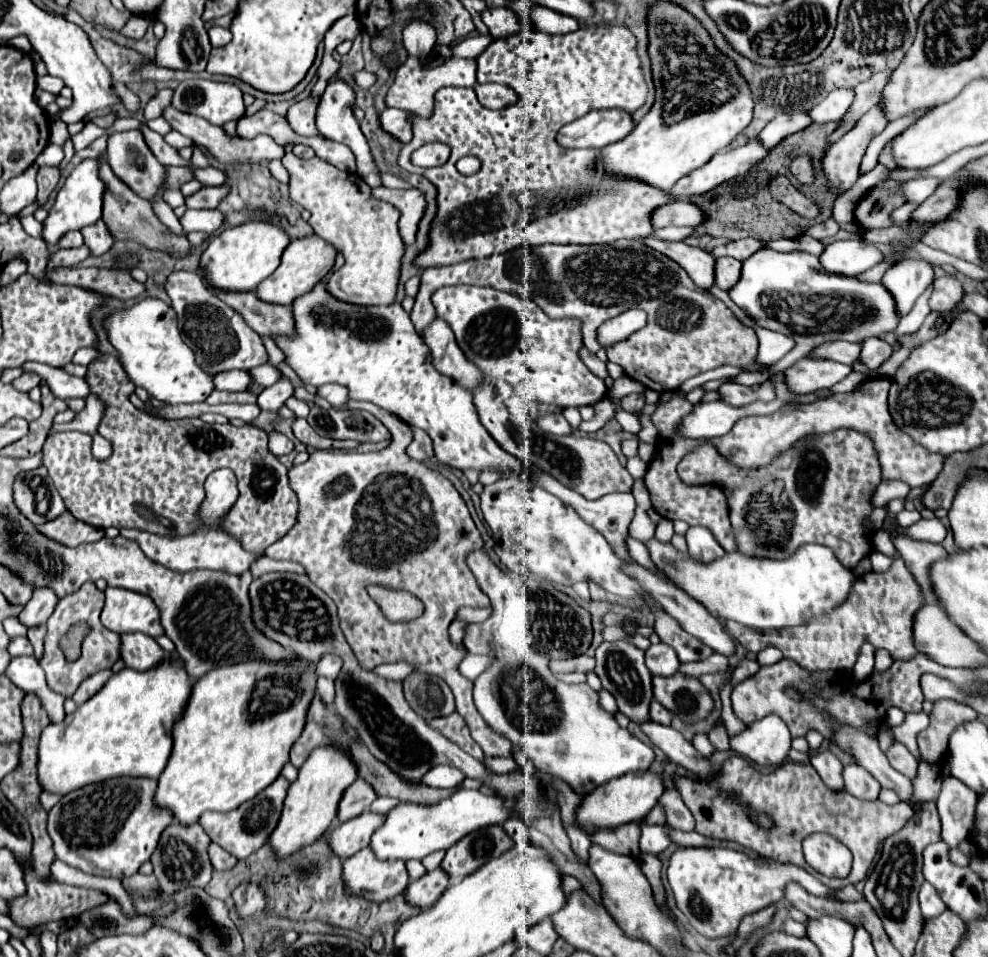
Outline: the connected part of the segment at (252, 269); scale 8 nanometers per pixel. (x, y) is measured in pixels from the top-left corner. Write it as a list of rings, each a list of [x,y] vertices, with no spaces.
[[[248,221],[244,225],[230,227],[212,237],[202,253],[200,267],[206,269],[208,283],[224,291],[254,291],[260,281],[270,277],[280,265],[282,251],[288,247],[290,237],[278,225],[264,221]]]

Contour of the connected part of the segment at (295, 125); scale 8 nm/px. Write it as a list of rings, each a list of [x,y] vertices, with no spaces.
[[[320,95],[316,97],[308,97],[304,101],[298,101],[296,105],[290,107],[288,111],[288,123],[290,127],[304,137],[314,137],[320,135],[316,129],[316,103],[320,101]]]

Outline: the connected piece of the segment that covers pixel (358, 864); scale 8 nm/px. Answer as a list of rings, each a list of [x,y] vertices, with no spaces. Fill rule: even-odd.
[[[370,847],[344,859],[344,883],[368,901],[388,901],[408,887],[404,861],[378,859]]]

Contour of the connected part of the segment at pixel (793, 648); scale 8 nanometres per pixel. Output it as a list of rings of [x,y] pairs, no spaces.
[[[896,557],[892,561],[892,589],[884,589],[884,593],[868,593],[868,595],[852,595],[844,605],[834,609],[834,619],[822,621],[812,619],[800,627],[788,627],[778,631],[756,631],[734,621],[726,623],[726,631],[746,649],[758,653],[766,647],[778,647],[784,657],[796,661],[800,667],[808,671],[840,671],[852,669],[858,657],[858,649],[864,641],[872,643],[876,649],[890,651],[892,659],[912,659],[918,651],[913,644],[913,619],[916,612],[925,605],[924,597],[920,597],[920,585],[908,573],[904,561]]]

